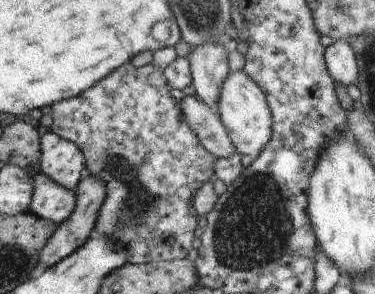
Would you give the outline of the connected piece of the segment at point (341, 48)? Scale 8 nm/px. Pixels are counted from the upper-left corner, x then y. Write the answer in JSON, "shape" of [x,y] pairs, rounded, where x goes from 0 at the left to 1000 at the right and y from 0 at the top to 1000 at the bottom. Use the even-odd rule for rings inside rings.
{"shape":[[[896,136],[867,177],[872,241],[896,286],[928,293],[947,286],[957,231],[941,163],[923,136]]]}

